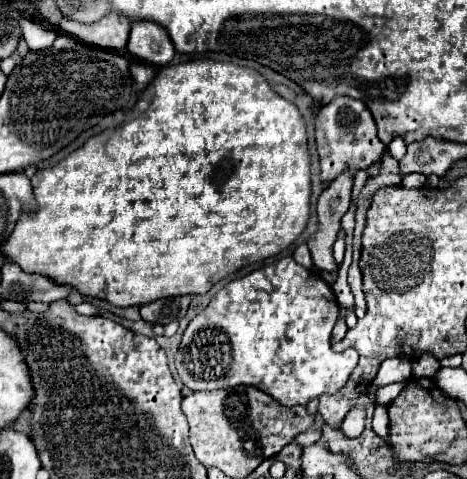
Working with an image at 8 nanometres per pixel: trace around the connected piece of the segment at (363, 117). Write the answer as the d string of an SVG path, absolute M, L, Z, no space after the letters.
M337 96L329 104L321 106L315 120L315 138L321 156L321 180L325 182L331 182L345 168L357 172L371 166L373 162L379 162L385 152L385 144L377 138L377 126L369 108L351 96Z

